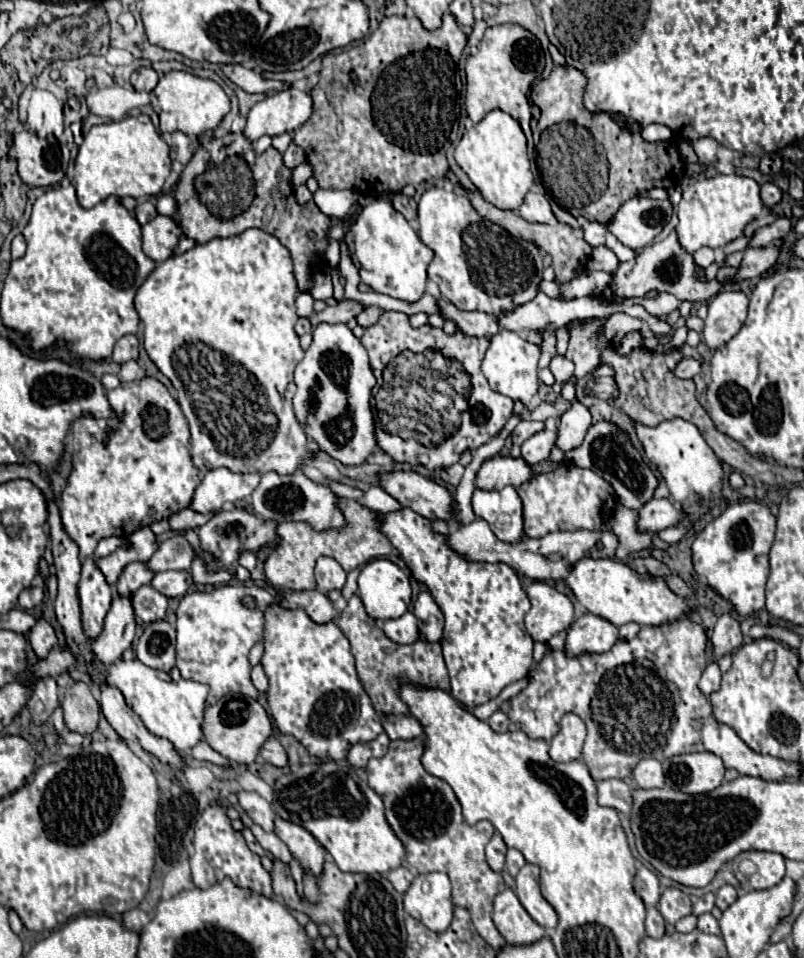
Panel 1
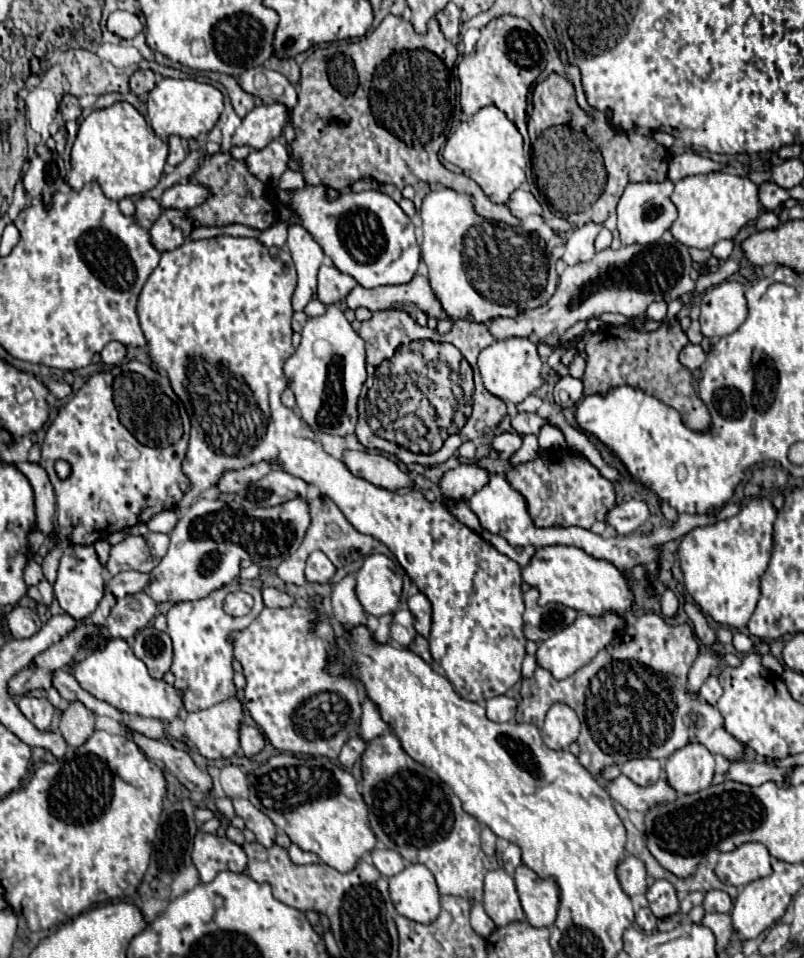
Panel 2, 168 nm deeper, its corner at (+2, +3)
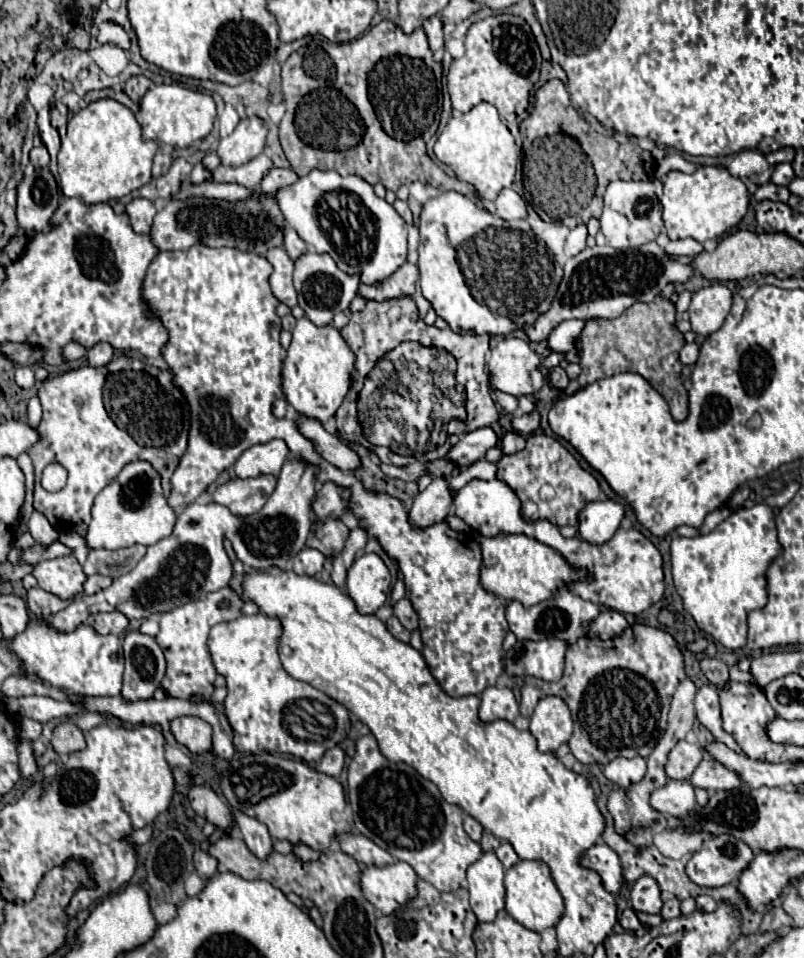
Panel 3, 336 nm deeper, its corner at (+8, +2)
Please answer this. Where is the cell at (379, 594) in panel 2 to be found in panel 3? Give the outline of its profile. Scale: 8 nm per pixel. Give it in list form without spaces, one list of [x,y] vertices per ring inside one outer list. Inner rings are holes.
[[[362,554],[348,568],[346,592],[360,614],[374,614],[390,590],[390,572],[378,554]]]

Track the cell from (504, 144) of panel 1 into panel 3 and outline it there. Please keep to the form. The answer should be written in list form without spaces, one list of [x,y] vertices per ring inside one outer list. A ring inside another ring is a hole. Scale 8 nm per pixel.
[[[488,102],[474,106],[460,118],[450,118],[434,144],[434,154],[438,156],[438,160],[450,166],[458,180],[472,184],[482,200],[494,200],[502,188],[512,186],[521,158],[519,152],[514,144],[514,136],[502,124],[498,110]]]

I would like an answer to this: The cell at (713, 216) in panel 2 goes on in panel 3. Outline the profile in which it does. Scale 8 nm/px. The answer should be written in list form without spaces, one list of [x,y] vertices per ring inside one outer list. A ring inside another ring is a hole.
[[[700,166],[692,174],[670,172],[664,178],[662,194],[662,218],[670,240],[694,238],[700,244],[710,238],[720,238],[738,226],[748,212],[750,196],[740,178],[734,178],[722,166]]]

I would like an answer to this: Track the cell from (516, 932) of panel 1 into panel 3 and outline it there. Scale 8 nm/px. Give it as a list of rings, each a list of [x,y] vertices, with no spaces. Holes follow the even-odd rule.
[[[494,852],[482,856],[466,870],[470,906],[478,922],[492,922],[496,912],[504,908],[504,866]]]

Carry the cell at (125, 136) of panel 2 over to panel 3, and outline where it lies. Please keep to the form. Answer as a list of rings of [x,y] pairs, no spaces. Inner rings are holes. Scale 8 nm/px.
[[[112,98],[90,102],[68,122],[66,140],[58,152],[60,188],[64,196],[80,198],[86,204],[118,200],[150,182],[156,152],[158,142],[142,140],[140,124],[132,110]]]

